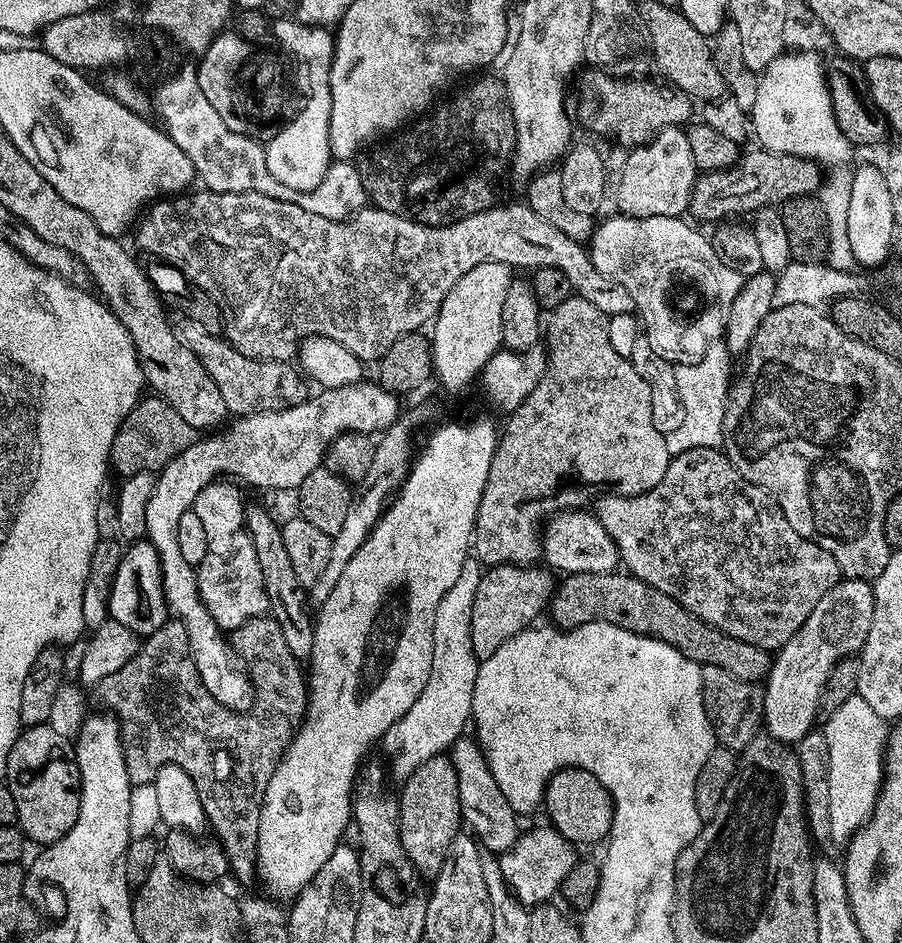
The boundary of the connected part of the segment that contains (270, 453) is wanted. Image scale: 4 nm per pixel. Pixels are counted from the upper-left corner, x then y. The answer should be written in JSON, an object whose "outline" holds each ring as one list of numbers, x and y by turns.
{"outline":[[359,382,338,389,325,388,317,391,317,396,301,404,300,401,293,402,286,409,241,415,223,430,205,435,208,436,205,440,204,437,197,438,193,444,186,446,186,450,182,450,182,454,161,468,156,476,150,502,146,502,145,533,154,550,158,550,164,603,171,619,179,620,186,630,188,645,206,690,221,706,231,708,233,712,243,713,251,709,254,689,243,660,202,602,195,567,188,564,186,558,182,558,182,550,178,550,178,518,190,511,196,495,213,483,219,472,225,472,228,475,225,477,237,481,245,480,252,488,296,490,302,482,306,482,306,474,314,474,314,470,323,465,329,443,341,433,383,433,401,415,402,407,396,401,399,400,397,393,387,392,379,382,366,383]]}

